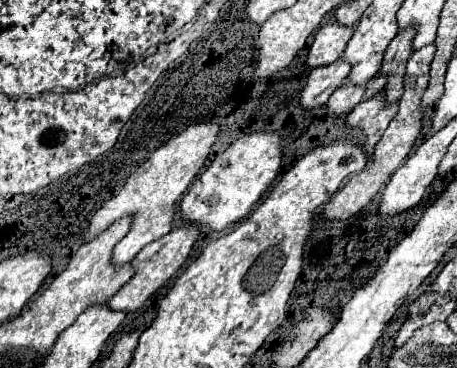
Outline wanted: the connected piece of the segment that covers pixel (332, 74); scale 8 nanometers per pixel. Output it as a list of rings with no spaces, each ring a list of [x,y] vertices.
[[[333,61],[331,65],[315,67],[307,79],[307,85],[301,93],[301,107],[321,107],[327,103],[331,93],[349,77],[351,65],[347,61]]]

